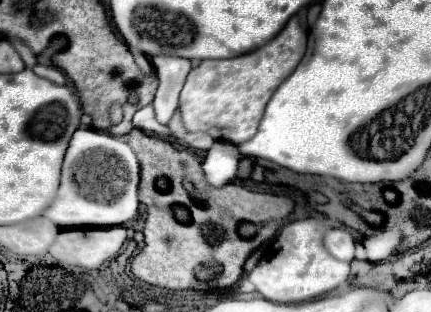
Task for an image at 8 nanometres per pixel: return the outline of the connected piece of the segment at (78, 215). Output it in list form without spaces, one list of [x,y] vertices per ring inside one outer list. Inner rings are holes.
[[[79,127],[65,153],[61,185],[55,201],[43,213],[57,223],[79,223],[79,225],[59,225],[59,227],[113,227],[123,225],[139,215],[139,161],[133,149],[105,133],[95,129]]]

